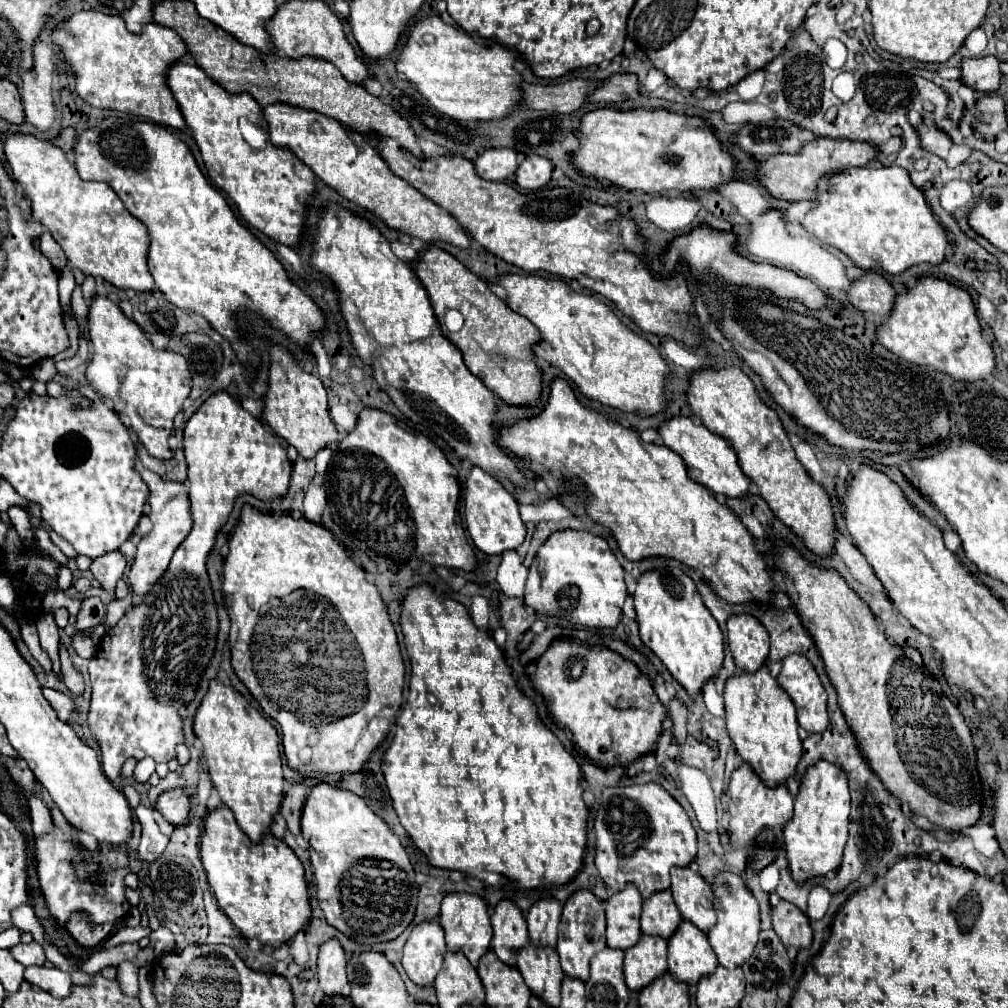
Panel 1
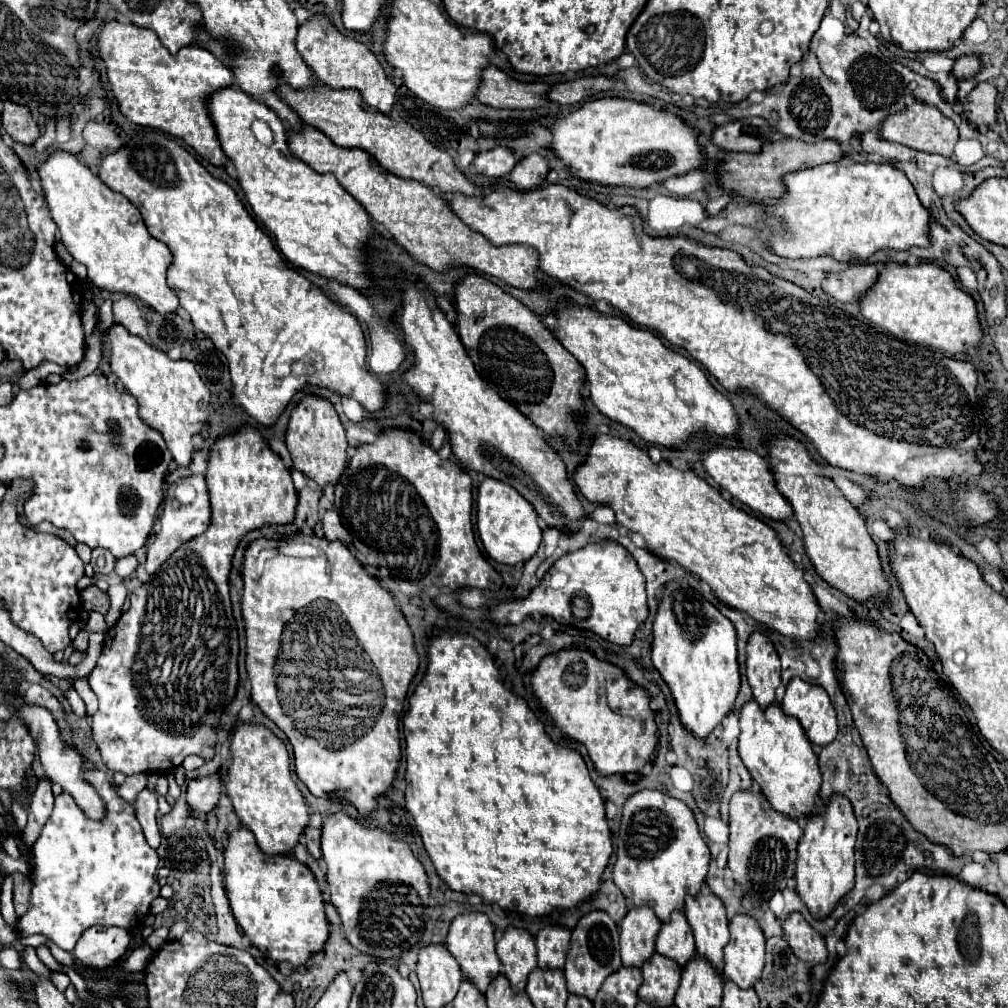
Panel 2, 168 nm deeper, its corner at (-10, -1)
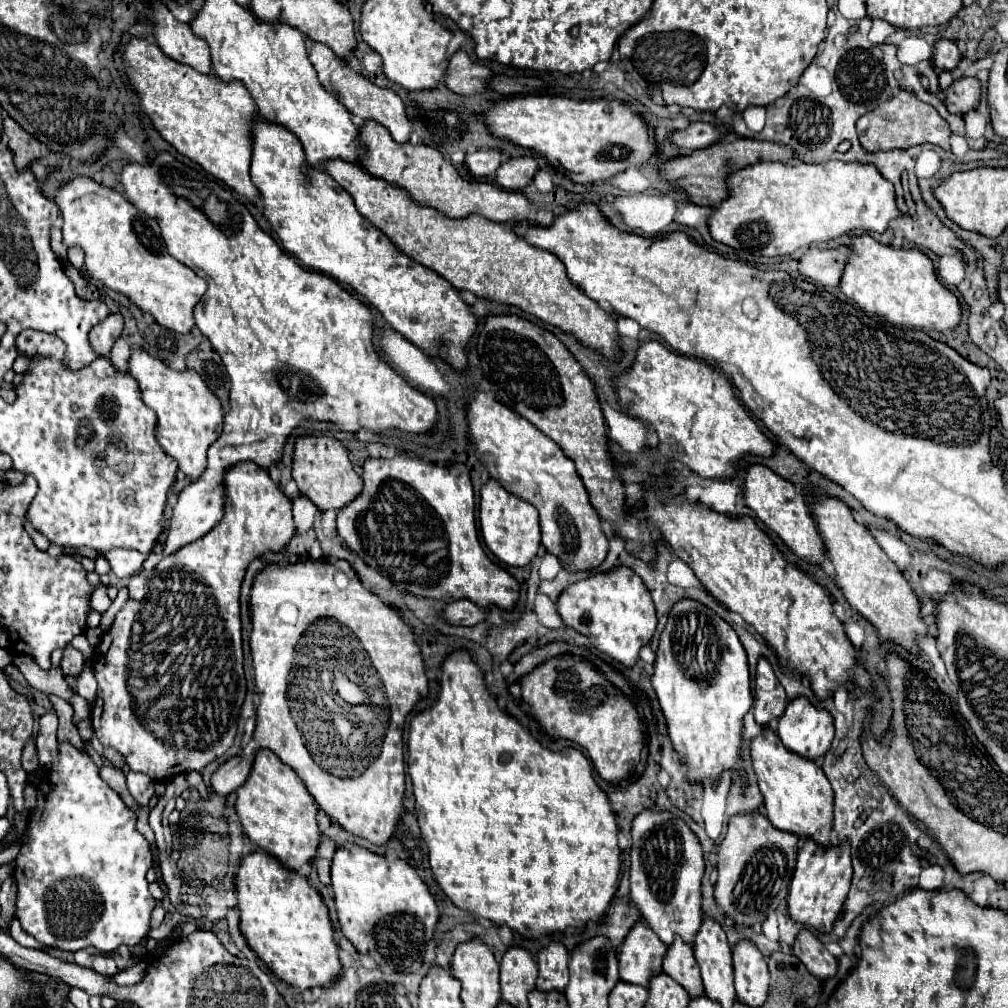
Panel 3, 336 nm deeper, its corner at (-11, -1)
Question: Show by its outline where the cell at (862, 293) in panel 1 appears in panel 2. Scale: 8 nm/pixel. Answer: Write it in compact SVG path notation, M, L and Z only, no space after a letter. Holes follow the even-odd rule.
M855 263L841 273L829 273L823 289L839 303L859 303L861 297L877 283L879 269L871 263Z

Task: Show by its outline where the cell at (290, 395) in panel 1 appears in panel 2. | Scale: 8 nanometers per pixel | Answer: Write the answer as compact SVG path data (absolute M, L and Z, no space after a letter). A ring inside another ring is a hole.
M305 395L295 409L291 411L285 443L291 453L293 465L309 475L319 487L325 487L329 481L337 481L341 477L341 471L347 467L347 437L345 429L339 421L337 411L333 409L329 399L323 399L319 395Z

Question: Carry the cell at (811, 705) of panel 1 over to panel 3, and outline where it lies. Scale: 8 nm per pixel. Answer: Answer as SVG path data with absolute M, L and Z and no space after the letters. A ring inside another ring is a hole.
M796 697L780 717L776 733L786 749L816 761L828 753L834 739L834 725L826 709L816 709L806 697Z

